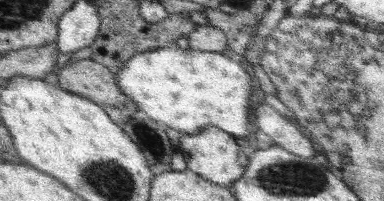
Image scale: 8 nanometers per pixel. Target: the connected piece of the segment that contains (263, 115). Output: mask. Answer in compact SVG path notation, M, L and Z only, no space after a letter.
M265 104L255 108L255 127L273 139L275 145L303 157L314 157L318 151L312 140L305 136L295 122L281 116L272 106Z

